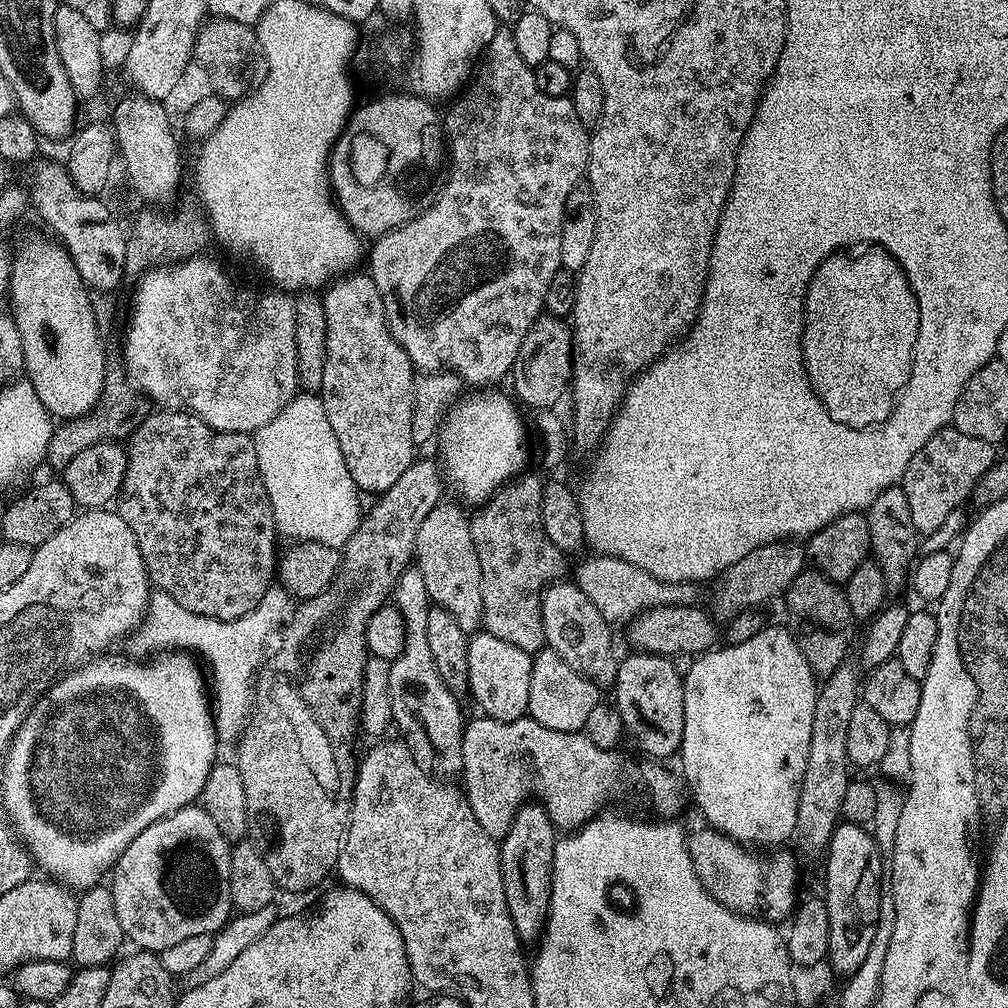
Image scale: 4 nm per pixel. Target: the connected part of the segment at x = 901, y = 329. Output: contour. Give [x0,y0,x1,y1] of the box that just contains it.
[802,246,920,430]

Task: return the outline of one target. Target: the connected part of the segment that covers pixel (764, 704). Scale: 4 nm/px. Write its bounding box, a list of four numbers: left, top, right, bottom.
[678,626,818,846]

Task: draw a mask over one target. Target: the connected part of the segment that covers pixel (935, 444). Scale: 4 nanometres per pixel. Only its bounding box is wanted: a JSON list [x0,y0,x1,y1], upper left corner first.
[902,426,998,537]

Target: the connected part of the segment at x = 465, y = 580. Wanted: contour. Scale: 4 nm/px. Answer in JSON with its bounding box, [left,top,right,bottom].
[415,502,484,634]

